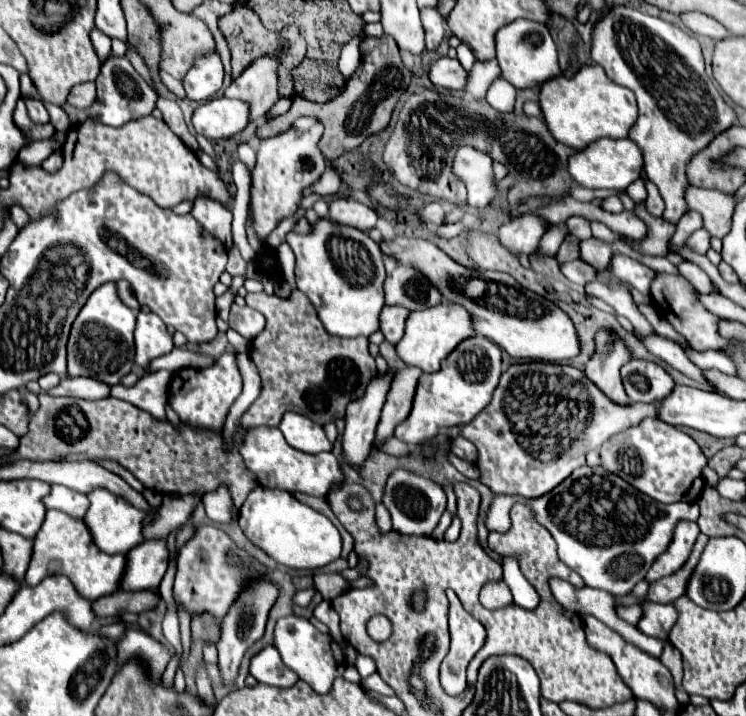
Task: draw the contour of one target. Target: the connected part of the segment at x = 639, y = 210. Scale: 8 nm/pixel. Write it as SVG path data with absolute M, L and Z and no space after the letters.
M638 202L634 206L634 214L644 220L648 232L642 240L632 240L628 236L620 236L620 240L630 246L634 252L638 254L644 254L644 256L662 256L666 258L668 256L668 250L670 250L670 238L674 236L676 232L676 226L668 220L664 220L662 216L656 218L652 216L648 210L646 210L646 202Z

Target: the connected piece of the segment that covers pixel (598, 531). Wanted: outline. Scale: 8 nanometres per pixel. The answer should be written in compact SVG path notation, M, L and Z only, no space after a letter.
M580 466L554 490L538 498L522 498L518 494L496 496L488 510L486 528L507 532L506 516L510 506L518 502L528 506L534 512L536 522L554 536L560 560L578 572L586 586L600 588L610 594L628 594L646 576L652 562L668 548L676 522L696 522L700 515L697 504L656 502L602 466Z

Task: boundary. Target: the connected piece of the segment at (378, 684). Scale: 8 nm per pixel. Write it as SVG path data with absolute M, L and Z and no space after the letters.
M372 674L368 680L362 680L362 684L364 684L366 688L374 690L374 692L384 694L384 696L396 696L396 694L394 694L394 690L392 690L384 680L382 680L379 674Z

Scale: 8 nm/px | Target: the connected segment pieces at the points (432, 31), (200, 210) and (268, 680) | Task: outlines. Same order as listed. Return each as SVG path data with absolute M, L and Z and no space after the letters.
M438 6L422 10L422 24L426 30L426 48L436 50L440 45L440 40L444 38L444 18Z
M196 198L190 214L206 232L218 238L226 250L232 248L232 212L226 206L210 198Z
M264 646L250 662L250 674L262 682L262 684L268 684L268 686L280 686L280 688L286 688L286 686L292 686L298 676L288 670L278 654L278 650L274 646Z

